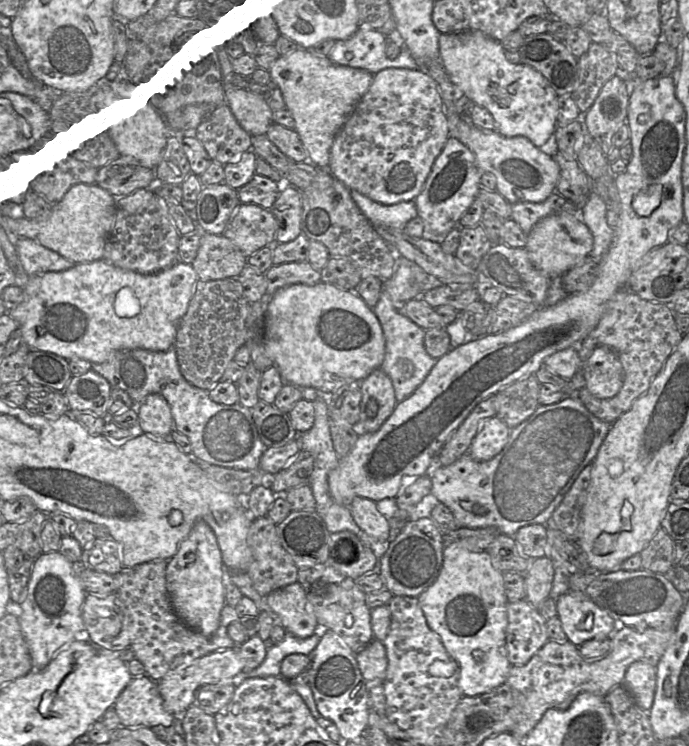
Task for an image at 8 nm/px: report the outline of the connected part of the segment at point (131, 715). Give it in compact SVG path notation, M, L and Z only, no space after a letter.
M147 675L132 678L113 707L123 727L172 727L178 720L165 710L157 682Z

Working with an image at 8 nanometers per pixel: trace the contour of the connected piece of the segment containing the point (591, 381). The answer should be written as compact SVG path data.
M596 347L582 364L585 386L598 399L609 399L618 394L623 384L623 368L617 353L607 347Z

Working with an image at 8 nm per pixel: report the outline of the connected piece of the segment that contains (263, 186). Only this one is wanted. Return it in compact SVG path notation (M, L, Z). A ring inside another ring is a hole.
M255 174L250 182L237 192L240 203L256 204L270 210L281 189L282 183L276 183L267 177Z

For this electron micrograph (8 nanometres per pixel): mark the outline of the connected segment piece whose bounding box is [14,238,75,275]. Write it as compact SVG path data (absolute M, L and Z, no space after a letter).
M17 238L14 246L27 275L64 271L75 265L74 262L29 238Z

